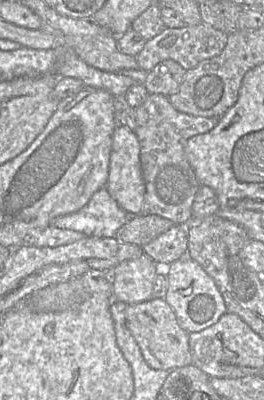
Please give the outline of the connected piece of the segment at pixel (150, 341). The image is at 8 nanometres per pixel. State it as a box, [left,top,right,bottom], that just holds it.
[125,298,192,371]

